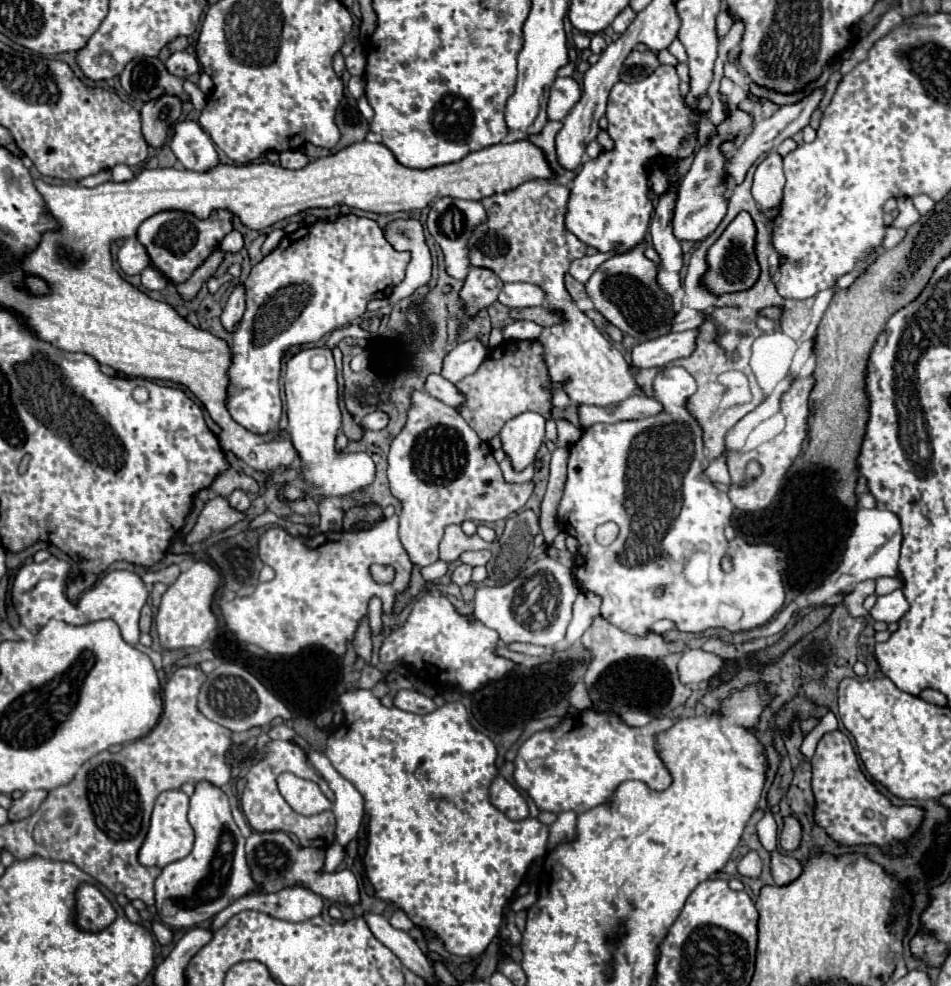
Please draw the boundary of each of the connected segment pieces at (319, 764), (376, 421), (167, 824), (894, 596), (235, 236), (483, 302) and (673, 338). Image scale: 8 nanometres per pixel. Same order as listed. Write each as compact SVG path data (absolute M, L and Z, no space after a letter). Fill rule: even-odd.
M310 750L308 760L324 776L330 790L336 794L336 800L332 804L332 812L336 816L336 842L346 846L358 834L358 830L362 826L364 800L362 800L360 792L334 770L334 766L330 764L330 760L324 754Z
M372 412L372 414L364 416L364 418L360 420L360 424L362 424L366 430L382 430L382 428L386 428L388 420L390 420L390 416L386 416L386 412Z
M166 790L156 798L150 830L148 830L148 836L140 848L140 854L138 854L138 860L142 866L164 868L166 864L190 854L190 848L194 844L194 830L190 828L190 822L186 818L188 800L190 798L182 790Z
M894 590L878 598L872 608L872 616L874 618L882 616L882 622L898 622L906 612L908 612L908 600L904 598L902 590Z
M232 230L230 234L226 234L222 238L222 244L218 246L224 254L238 254L242 248L244 248L244 238L238 230Z
M472 268L464 286L460 290L460 298L466 304L466 314L474 316L480 308L488 308L502 290L502 280L490 272L490 268Z
M698 328L642 342L632 350L632 364L636 368L654 368L690 356L690 352L694 352L694 336L698 336Z

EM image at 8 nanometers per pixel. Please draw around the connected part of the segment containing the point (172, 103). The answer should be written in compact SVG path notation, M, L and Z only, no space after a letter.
M160 96L158 100L150 100L142 106L142 132L150 146L162 146L168 130L170 120L180 118L182 112L182 98L180 96Z

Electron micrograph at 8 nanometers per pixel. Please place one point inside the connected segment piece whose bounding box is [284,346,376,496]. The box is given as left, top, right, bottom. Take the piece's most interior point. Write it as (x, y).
(311, 387)

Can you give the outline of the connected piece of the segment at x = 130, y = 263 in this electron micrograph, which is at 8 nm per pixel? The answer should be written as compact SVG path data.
M136 236L124 240L118 250L118 264L126 274L140 274L150 264L150 256L146 256L146 248L138 244Z

